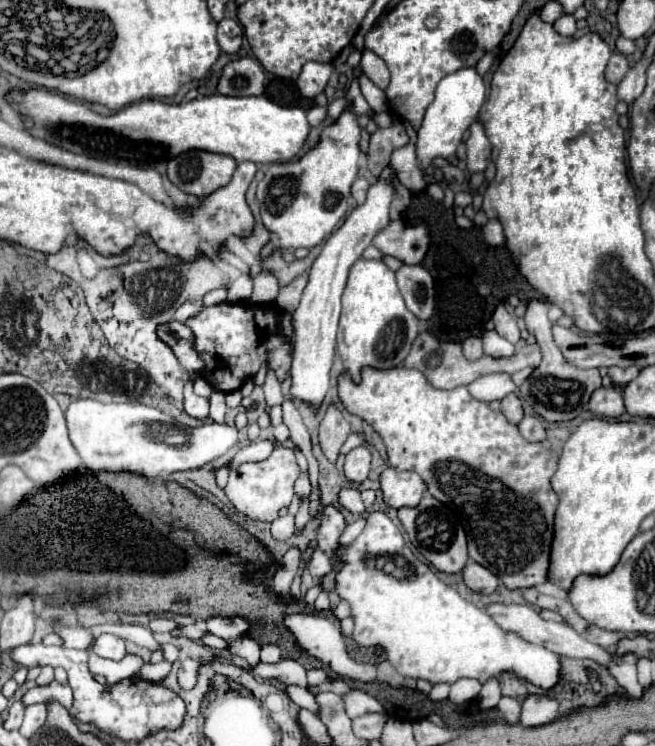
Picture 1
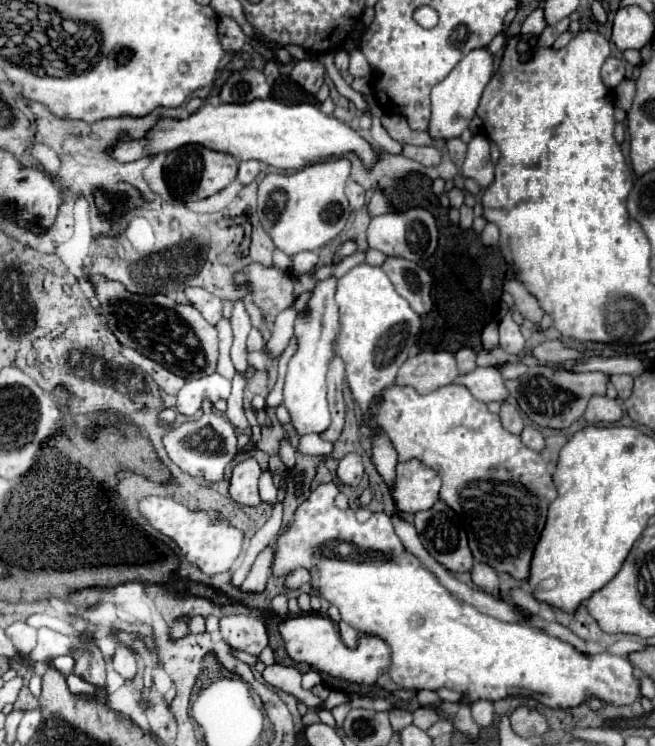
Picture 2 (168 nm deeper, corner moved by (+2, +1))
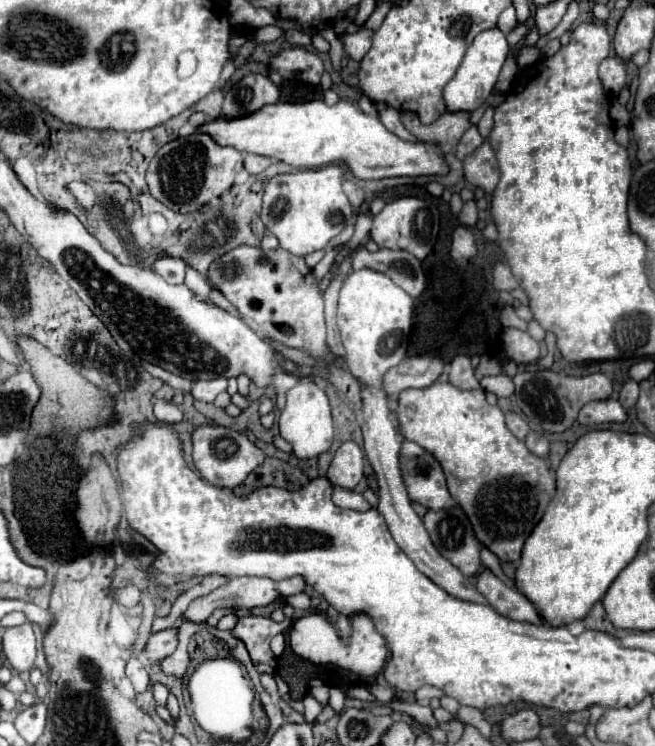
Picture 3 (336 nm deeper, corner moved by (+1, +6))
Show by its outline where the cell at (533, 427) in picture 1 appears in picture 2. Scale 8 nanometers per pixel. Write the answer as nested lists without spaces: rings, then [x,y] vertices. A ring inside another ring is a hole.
[[[524,426],[524,430],[522,430],[522,442],[528,446],[528,448],[532,448],[532,450],[536,450],[536,452],[540,452],[542,448],[544,448],[544,434],[538,430],[538,428],[534,428],[534,426]]]

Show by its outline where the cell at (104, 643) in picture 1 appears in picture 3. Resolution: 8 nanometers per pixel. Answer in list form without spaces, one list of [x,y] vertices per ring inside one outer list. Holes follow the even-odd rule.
[[[131,655],[127,659],[127,677],[131,679],[131,683],[133,683],[133,687],[135,687],[137,693],[145,693],[149,689],[149,685],[151,685],[149,673],[145,671],[143,661],[137,655]]]

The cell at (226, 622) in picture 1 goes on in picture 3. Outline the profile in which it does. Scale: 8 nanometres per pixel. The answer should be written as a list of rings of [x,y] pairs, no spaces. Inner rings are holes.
[[[249,615],[249,617],[241,617],[231,633],[247,645],[247,651],[255,665],[267,663],[267,665],[275,667],[277,657],[273,655],[269,643],[277,633],[288,630],[292,624],[293,620],[290,618],[285,618],[282,622],[275,622],[269,617]]]

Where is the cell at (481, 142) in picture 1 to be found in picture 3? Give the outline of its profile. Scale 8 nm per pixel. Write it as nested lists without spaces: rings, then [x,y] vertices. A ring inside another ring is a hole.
[[[487,141],[475,153],[465,157],[463,167],[465,167],[465,179],[471,185],[481,187],[485,193],[495,191],[499,181],[499,169],[497,169],[495,153]]]

